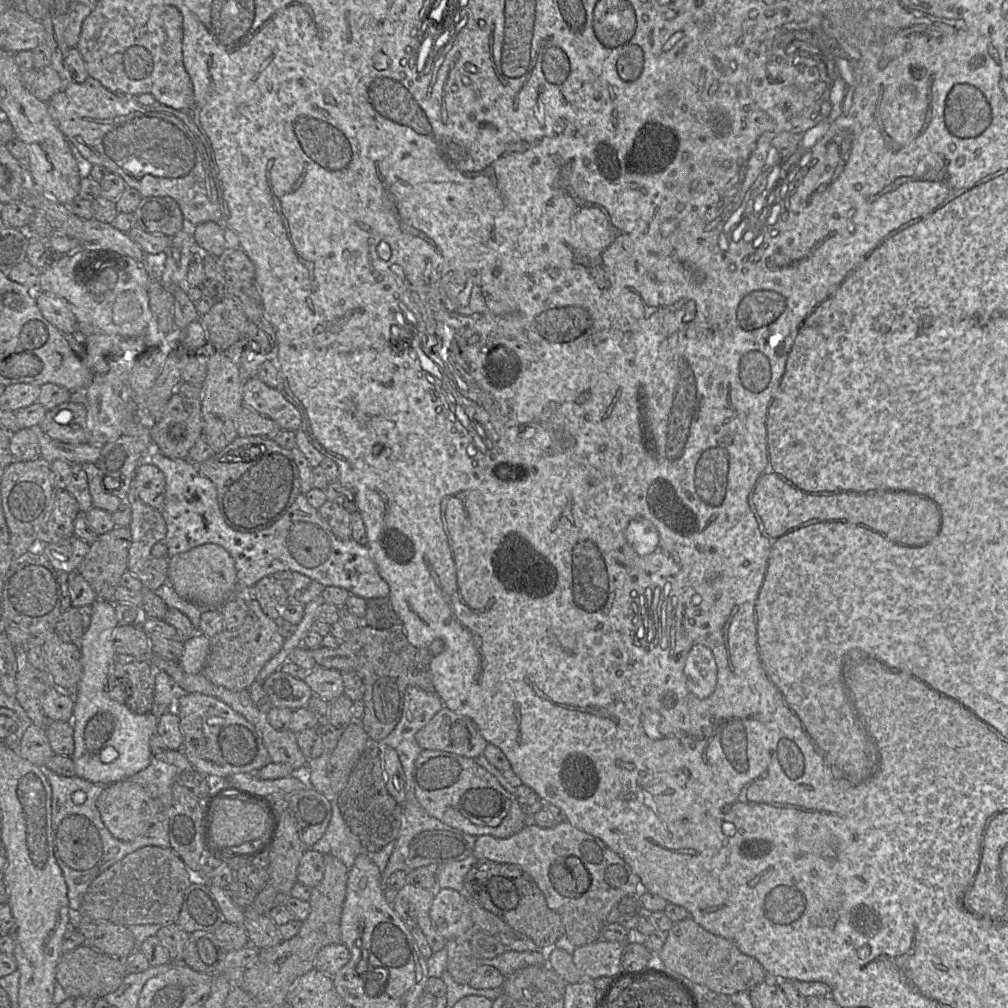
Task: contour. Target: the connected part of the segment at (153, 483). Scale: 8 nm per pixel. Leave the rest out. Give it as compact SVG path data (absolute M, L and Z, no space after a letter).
M143 460L134 473L133 491L144 503L162 511L166 492L164 474L158 467Z

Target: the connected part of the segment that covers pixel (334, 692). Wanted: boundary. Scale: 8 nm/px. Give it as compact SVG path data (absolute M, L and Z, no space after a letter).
M316 665L304 679L313 693L327 702L344 694L344 683L341 672Z

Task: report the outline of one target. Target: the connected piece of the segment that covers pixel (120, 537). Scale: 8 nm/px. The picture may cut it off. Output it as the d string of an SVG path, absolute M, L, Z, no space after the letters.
M114 527L111 531L98 535L90 544L90 550L78 566L78 572L93 588L97 599L113 602L116 589L124 572L128 570L128 554L131 533L128 527Z

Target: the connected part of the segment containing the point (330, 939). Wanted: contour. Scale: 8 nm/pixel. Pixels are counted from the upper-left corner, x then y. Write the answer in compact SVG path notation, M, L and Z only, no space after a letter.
M323 854L323 859L323 878L311 890L308 900L310 913L301 922L298 933L289 940L259 950L257 961L244 970L241 988L260 1006L283 1006L289 990L296 981L314 969L315 959L319 951L328 945L341 943L340 920L346 896L349 869L331 854Z

